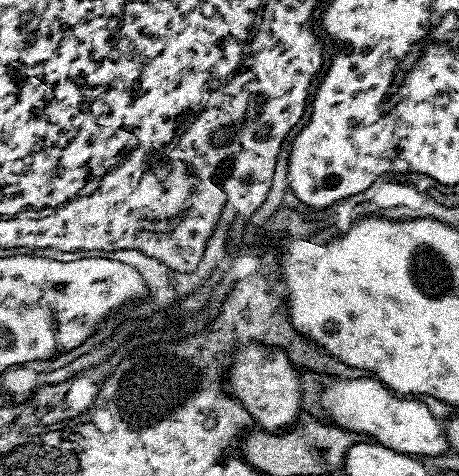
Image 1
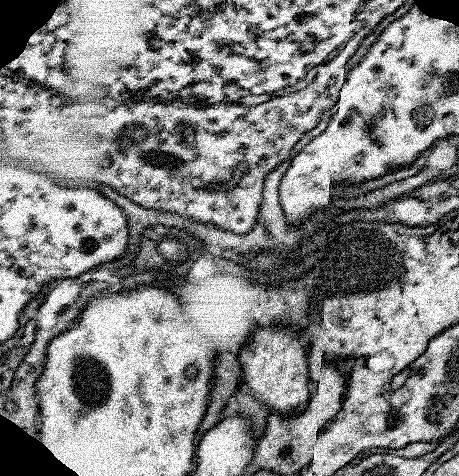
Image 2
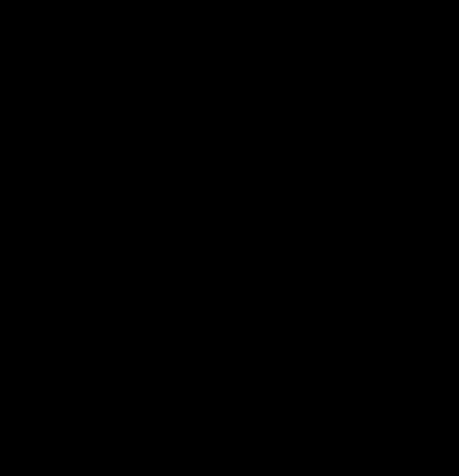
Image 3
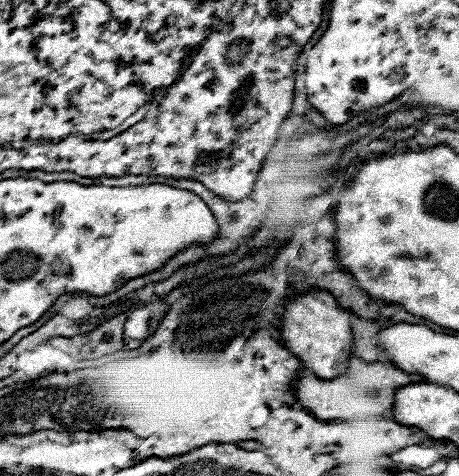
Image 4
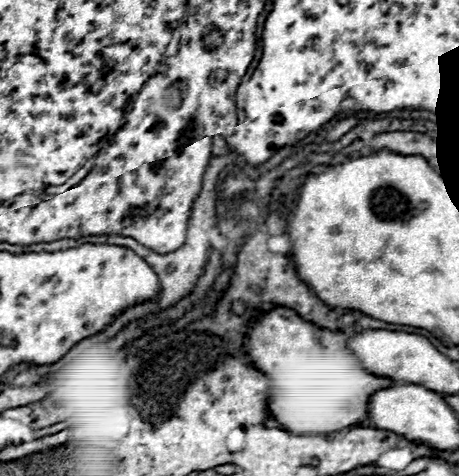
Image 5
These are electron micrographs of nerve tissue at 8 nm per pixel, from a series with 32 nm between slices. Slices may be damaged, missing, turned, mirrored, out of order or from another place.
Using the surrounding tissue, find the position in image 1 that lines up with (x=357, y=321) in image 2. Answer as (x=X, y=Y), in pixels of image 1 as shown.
(x=200, y=431)

